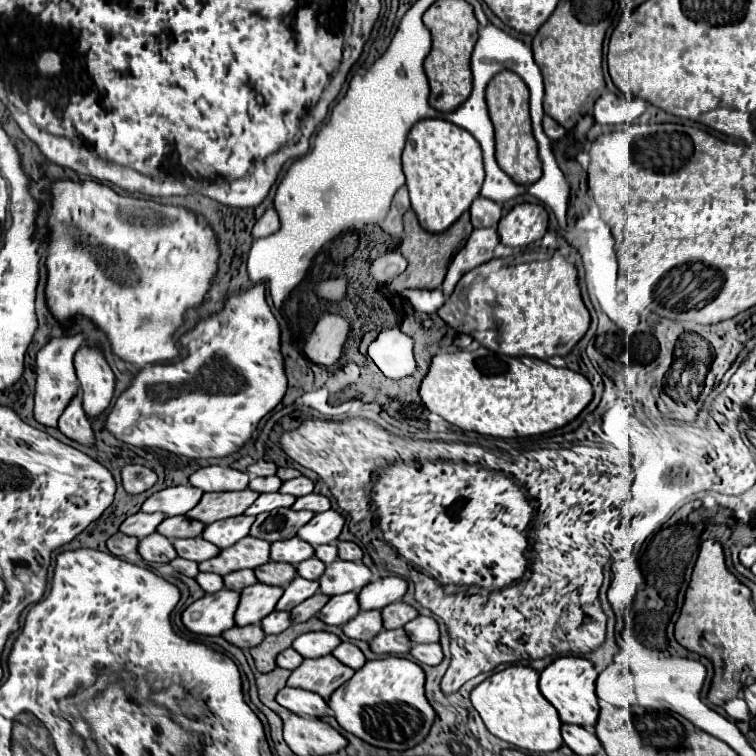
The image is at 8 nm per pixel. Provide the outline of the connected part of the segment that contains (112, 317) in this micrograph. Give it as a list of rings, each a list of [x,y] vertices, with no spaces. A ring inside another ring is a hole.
[[[62,180],[56,182],[52,186],[52,212],[48,218],[48,226],[50,226],[50,242],[48,242],[48,260],[46,260],[46,268],[48,268],[48,284],[46,284],[46,298],[48,298],[48,306],[52,310],[52,314],[60,320],[60,322],[68,322],[74,316],[88,316],[100,330],[104,330],[104,334],[108,336],[108,340],[112,342],[112,350],[116,356],[120,356],[122,360],[136,364],[136,366],[144,366],[148,364],[156,364],[156,362],[166,362],[178,356],[180,346],[176,336],[180,334],[180,326],[184,320],[184,312],[188,308],[194,308],[202,302],[212,276],[216,274],[216,258],[218,258],[218,246],[216,246],[216,236],[214,232],[208,228],[206,220],[202,216],[194,216],[190,214],[186,208],[180,206],[162,206],[156,204],[152,200],[136,200],[130,196],[120,196],[114,190],[110,190],[108,186],[102,186],[94,180],[86,180],[86,182],[72,182],[72,180]]]

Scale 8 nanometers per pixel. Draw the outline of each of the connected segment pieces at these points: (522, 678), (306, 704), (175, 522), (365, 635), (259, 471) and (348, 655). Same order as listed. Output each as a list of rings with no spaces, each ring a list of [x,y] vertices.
[[[508,666],[492,674],[472,690],[470,700],[488,730],[500,740],[506,740],[520,750],[544,754],[554,752],[564,744],[560,734],[562,722],[556,710],[548,706],[548,700],[538,690],[538,672],[528,666]]]
[[[282,688],[276,696],[276,702],[284,708],[288,708],[290,712],[298,714],[298,716],[306,716],[306,718],[320,718],[328,712],[328,704],[324,698],[320,698],[318,694],[312,694],[308,690],[296,690],[296,688]]]
[[[180,516],[180,518],[166,518],[156,532],[160,532],[166,538],[192,538],[192,536],[200,536],[202,530],[206,528],[206,524],[196,522],[196,520],[188,520],[188,516]]]
[[[362,610],[344,626],[344,634],[352,640],[370,642],[382,630],[382,618],[378,610]]]
[[[258,460],[256,464],[248,466],[248,472],[254,476],[272,476],[272,474],[276,474],[276,470],[278,470],[278,466],[274,462],[266,462],[266,460]]]
[[[342,642],[340,646],[336,646],[336,650],[334,650],[332,654],[334,654],[342,664],[346,664],[346,666],[350,666],[350,668],[354,668],[354,670],[360,670],[360,668],[364,666],[364,662],[366,662],[362,650],[360,650],[356,644],[352,644],[352,642]]]

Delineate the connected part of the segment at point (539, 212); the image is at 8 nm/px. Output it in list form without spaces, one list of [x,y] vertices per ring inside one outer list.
[[[518,204],[498,222],[498,236],[504,246],[526,246],[540,240],[546,230],[548,212],[540,204]]]

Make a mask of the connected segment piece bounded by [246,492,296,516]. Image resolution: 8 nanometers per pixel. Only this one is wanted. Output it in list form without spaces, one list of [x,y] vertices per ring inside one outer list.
[[[272,492],[272,494],[260,494],[260,498],[254,502],[252,508],[246,510],[246,514],[252,514],[252,516],[258,516],[262,512],[270,512],[274,508],[282,508],[282,506],[292,506],[296,502],[294,496],[290,494],[278,494],[278,492]]]

